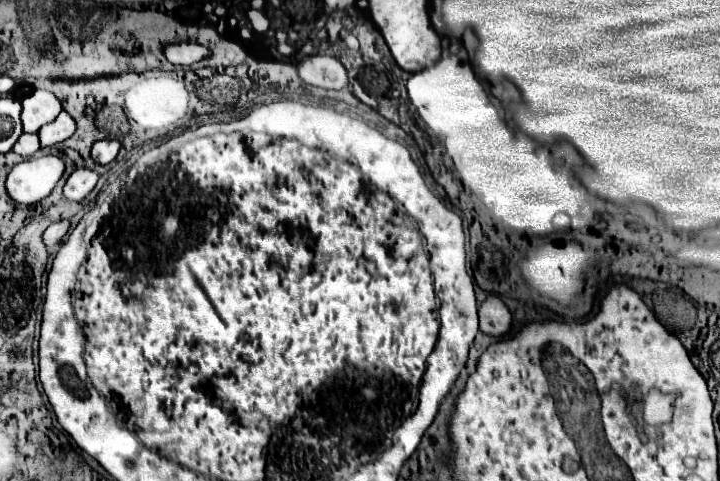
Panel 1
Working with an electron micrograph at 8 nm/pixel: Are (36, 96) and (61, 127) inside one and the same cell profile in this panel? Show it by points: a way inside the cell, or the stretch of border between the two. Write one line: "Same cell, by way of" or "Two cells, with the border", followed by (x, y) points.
Two cells, with the border (38, 134), (39, 129), (43, 125), (54, 121), (62, 110)

